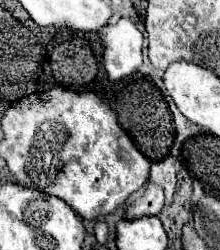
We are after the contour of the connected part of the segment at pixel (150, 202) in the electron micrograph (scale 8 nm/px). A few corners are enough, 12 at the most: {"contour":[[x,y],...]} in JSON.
{"contour":[[149,182],[127,206],[125,218],[157,216],[163,188]]}

